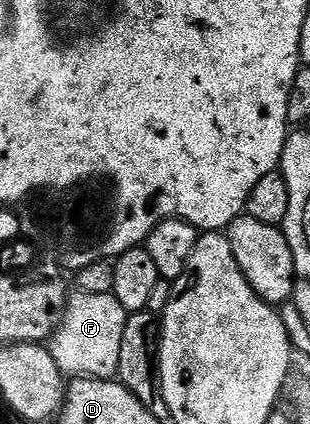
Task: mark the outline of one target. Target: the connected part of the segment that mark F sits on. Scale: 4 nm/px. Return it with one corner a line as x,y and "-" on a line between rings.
111,293
70,294
65,304
65,313
61,316
61,324
47,343
49,353
62,375
79,379
114,378
119,363
119,345
123,345
123,329
129,316
130,312
125,311

